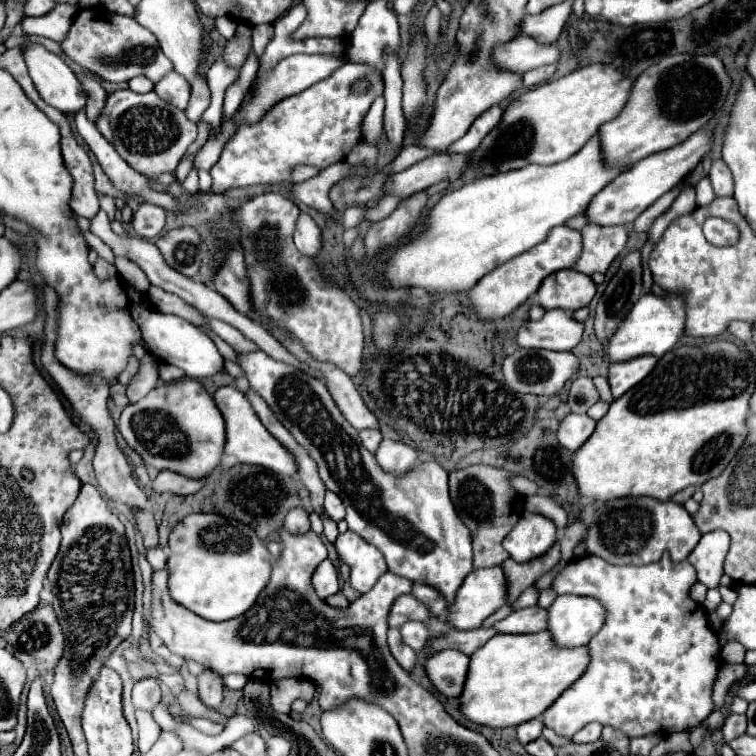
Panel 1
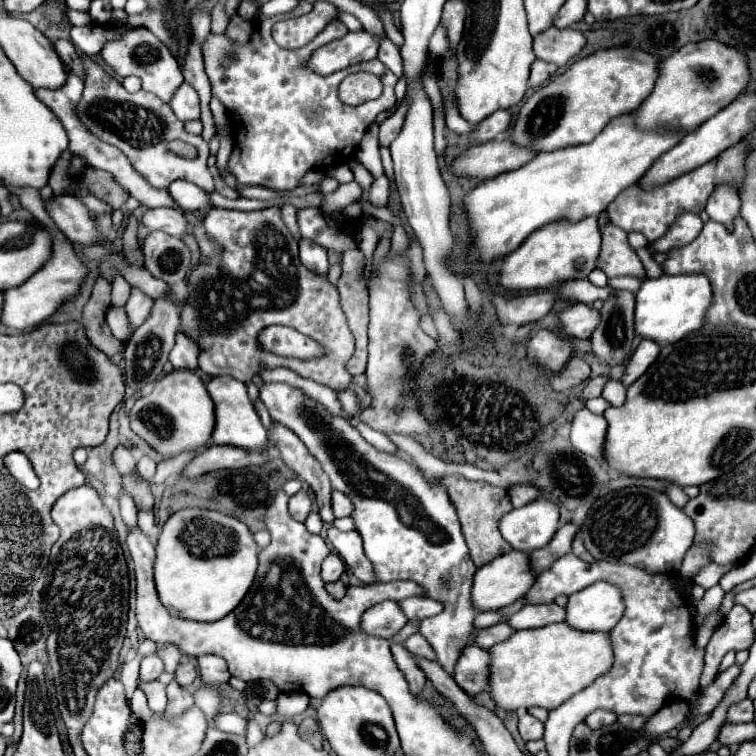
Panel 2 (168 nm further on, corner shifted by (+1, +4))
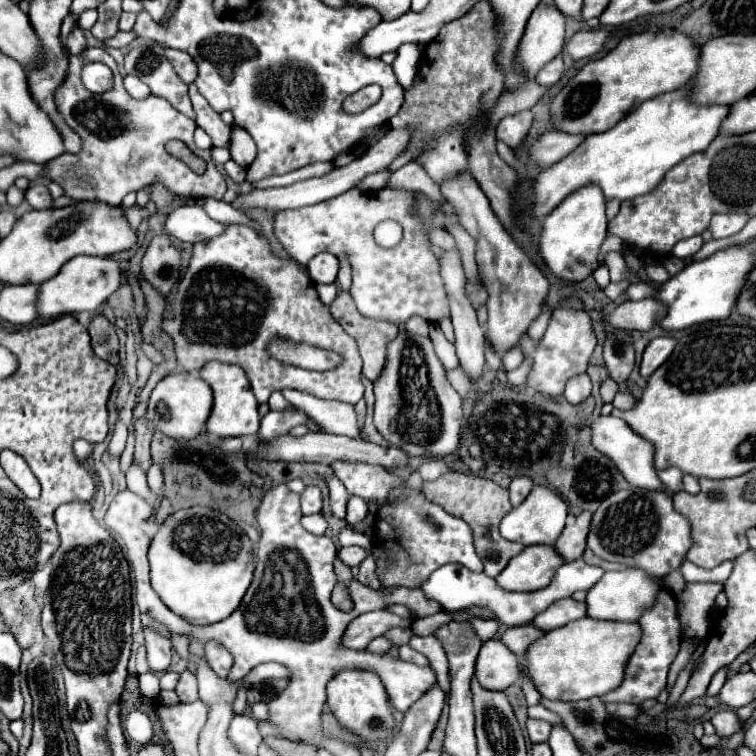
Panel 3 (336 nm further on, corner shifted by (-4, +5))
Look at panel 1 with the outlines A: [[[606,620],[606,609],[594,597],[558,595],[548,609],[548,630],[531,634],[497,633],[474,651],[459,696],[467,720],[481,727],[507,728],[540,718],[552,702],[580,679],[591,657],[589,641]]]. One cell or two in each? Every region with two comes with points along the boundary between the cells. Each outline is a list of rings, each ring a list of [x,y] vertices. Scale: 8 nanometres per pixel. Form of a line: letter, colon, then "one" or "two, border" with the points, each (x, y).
A: two, border (548, 629), (553, 640), (559, 646), (587, 646)

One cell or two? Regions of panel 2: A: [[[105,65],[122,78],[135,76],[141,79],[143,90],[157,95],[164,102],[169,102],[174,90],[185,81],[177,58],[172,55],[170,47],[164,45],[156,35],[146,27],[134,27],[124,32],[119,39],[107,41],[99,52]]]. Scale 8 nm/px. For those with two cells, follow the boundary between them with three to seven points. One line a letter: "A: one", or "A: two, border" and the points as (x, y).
A: one

